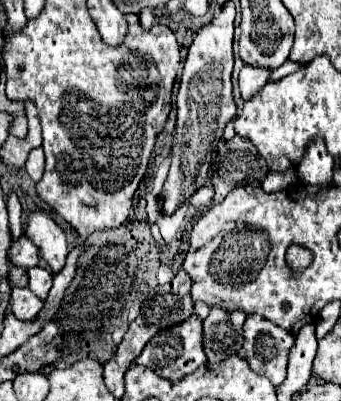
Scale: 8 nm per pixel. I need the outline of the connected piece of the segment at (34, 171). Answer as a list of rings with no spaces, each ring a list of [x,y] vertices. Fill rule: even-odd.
[[[33,148],[27,156],[27,174],[35,180],[41,178],[43,174],[43,162],[45,162],[45,156],[43,156],[43,150],[41,148]]]

